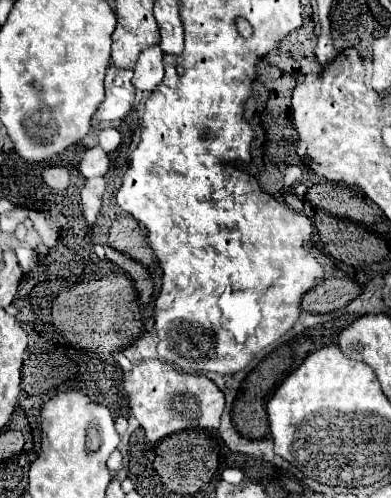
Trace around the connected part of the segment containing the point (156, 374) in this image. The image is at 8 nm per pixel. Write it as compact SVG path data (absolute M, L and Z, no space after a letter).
M143 359L133 363L131 371L121 379L121 391L131 413L143 427L147 443L151 445L185 429L219 429L219 419L225 407L225 395L211 379L205 375L181 373L159 359Z

